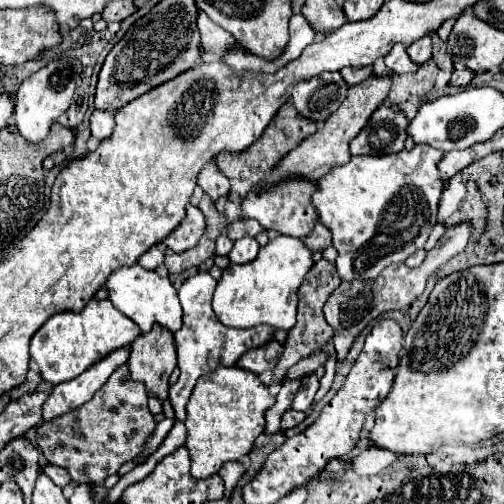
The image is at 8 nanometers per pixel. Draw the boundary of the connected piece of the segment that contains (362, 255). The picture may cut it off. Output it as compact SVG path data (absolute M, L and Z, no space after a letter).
M419 143L411 151L399 151L393 155L371 157L357 155L351 157L347 165L333 167L327 175L323 175L317 185L319 189L313 193L313 205L319 213L323 225L327 225L333 233L333 247L337 249L337 273L343 281L373 281L385 267L393 263L403 263L411 253L423 247L431 229L437 223L439 199L443 193L443 181L439 175L439 159L443 159L443 151Z

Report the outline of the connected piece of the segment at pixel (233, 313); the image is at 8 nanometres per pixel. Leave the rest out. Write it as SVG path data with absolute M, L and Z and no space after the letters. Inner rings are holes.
M277 235L271 239L265 247L261 247L257 259L253 259L247 265L229 265L223 271L223 277L217 283L215 295L213 295L213 311L219 317L219 321L227 327L255 327L255 325L273 325L275 329L291 329L295 325L295 309L297 309L297 291L307 275L307 271L313 267L313 251L305 247L301 239L295 239L291 235Z

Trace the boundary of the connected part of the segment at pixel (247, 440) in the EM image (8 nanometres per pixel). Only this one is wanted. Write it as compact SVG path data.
M219 367L215 373L205 375L197 381L191 399L187 403L187 441L185 447L191 455L191 475L197 479L205 479L215 475L223 463L237 461L243 455L251 453L253 441L257 435L265 431L265 411L275 405L275 397L269 393L269 387L251 371L241 367Z

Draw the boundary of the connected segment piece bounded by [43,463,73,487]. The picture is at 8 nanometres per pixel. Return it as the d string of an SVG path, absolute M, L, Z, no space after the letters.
M47 463L47 465L43 467L43 473L45 473L55 485L59 485L59 487L67 487L69 483L73 483L71 477L67 475L67 471L65 471L63 467L57 467L57 465L51 465L51 463Z

